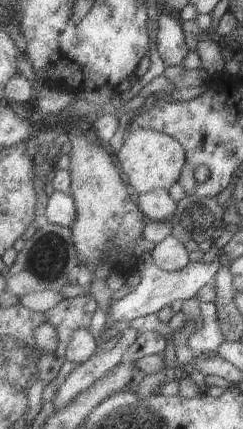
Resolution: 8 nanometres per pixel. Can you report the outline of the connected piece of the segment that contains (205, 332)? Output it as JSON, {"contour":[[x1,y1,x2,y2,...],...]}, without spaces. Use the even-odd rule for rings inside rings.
{"contour":[[201,302,203,328,194,332,188,338,188,346,196,352,216,352,216,349,226,340,218,325,216,308,210,302]]}

